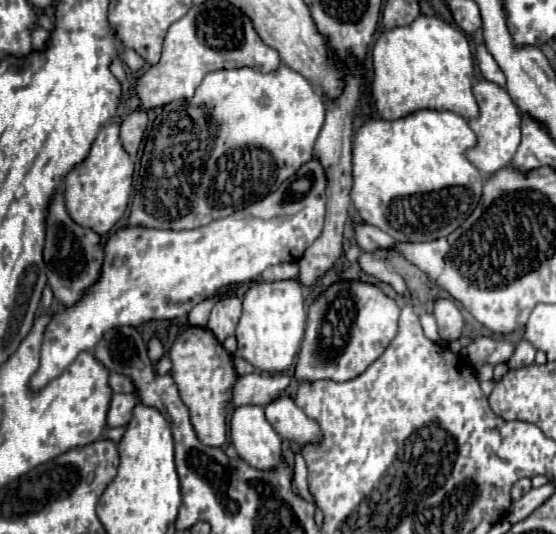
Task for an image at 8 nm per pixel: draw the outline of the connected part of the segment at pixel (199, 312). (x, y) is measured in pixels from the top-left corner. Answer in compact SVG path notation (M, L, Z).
M216 296L216 298L212 298L210 302L202 302L202 304L194 306L194 308L190 310L190 314L188 314L188 322L190 322L192 326L206 326L210 306L212 306L212 304L216 304L216 302L218 302L218 300L222 300L222 298L226 298L226 296Z

